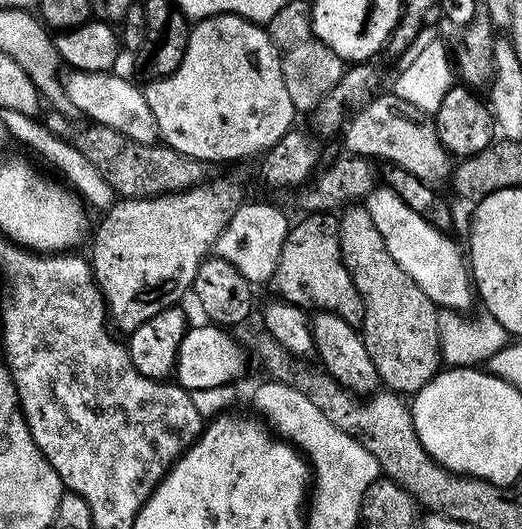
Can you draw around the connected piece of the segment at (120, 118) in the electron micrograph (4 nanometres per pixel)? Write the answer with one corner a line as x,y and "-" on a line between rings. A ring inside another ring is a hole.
75,72
64,80
64,91
72,109
79,108
87,121
103,124
141,144
153,144
158,140
156,118
148,110
146,95
141,87
137,88
130,80
114,76
110,72

